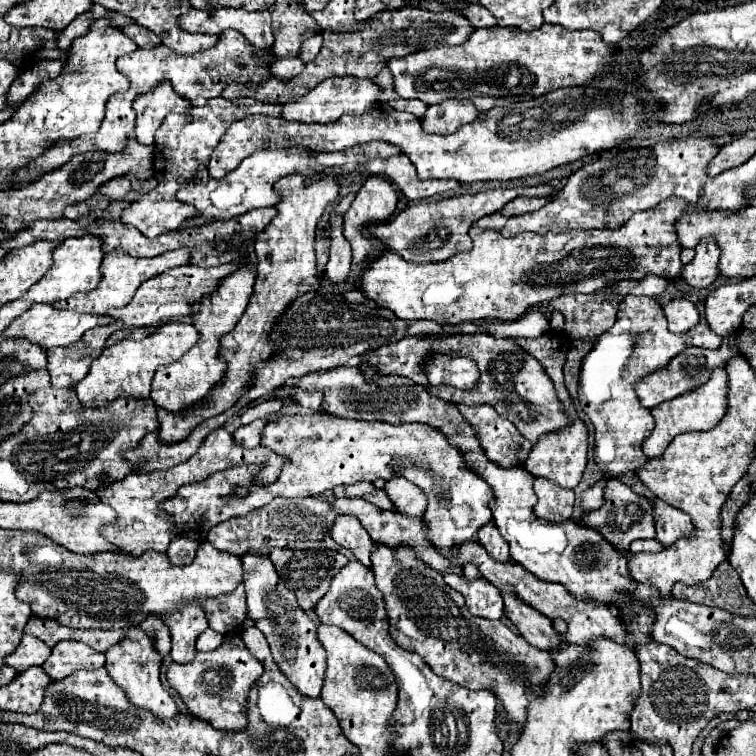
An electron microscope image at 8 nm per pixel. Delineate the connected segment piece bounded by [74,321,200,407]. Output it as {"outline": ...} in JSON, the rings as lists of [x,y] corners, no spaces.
{"outline":[[[174,321],[162,325],[154,335],[148,335],[142,341],[124,339],[112,347],[106,347],[102,355],[94,359],[88,375],[74,387],[80,403],[82,405],[94,403],[94,407],[100,407],[100,403],[106,405],[118,397],[136,397],[136,399],[150,397],[150,373],[154,373],[154,369],[160,365],[168,365],[180,359],[190,347],[196,345],[198,337],[200,335],[194,325]]]}

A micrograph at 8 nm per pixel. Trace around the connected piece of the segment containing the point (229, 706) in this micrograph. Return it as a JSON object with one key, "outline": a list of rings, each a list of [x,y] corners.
{"outline":[[[226,635],[224,643],[210,651],[198,653],[192,663],[172,663],[168,667],[168,683],[182,697],[188,711],[202,721],[224,733],[240,733],[248,727],[246,703],[254,683],[262,677],[264,669],[256,657],[252,657],[240,635]]]}

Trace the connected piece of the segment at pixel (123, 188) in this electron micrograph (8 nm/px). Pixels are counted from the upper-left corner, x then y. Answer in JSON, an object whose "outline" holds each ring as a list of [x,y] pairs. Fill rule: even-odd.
{"outline":[[[116,177],[116,181],[108,181],[108,185],[104,185],[104,195],[110,197],[110,201],[116,205],[120,205],[120,203],[126,205],[126,195],[130,191],[132,189],[130,189],[128,177],[120,177],[120,179]]]}

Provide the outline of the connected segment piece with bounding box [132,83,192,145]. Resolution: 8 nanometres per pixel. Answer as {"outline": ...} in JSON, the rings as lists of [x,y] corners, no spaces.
{"outline":[[[160,83],[160,87],[140,95],[132,107],[136,109],[136,139],[144,145],[154,145],[154,135],[164,117],[172,111],[188,111],[192,103],[176,95],[168,83]]]}

